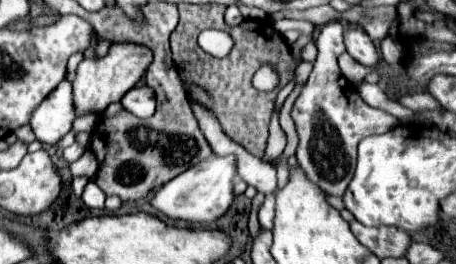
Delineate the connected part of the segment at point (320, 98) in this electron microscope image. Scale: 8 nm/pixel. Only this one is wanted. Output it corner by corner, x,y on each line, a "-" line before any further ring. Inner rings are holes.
332,21
322,27
316,37
318,59
308,77
308,83
292,107
292,119
298,129
300,145
296,149
296,159
306,177
316,183
324,193
342,195
354,175
356,165
356,145
360,139
370,135
388,133
398,125
398,119
366,105
358,95
356,87
342,75
338,67
338,55
344,53
344,25

